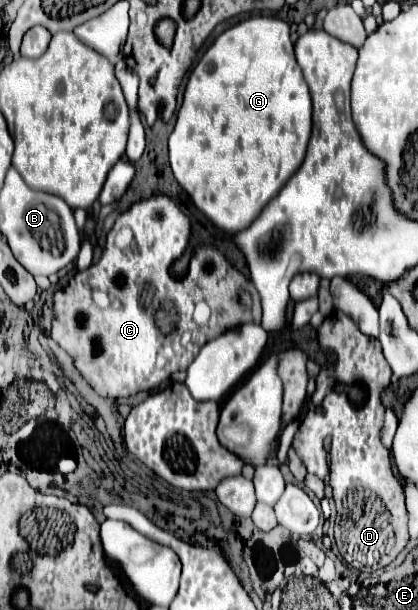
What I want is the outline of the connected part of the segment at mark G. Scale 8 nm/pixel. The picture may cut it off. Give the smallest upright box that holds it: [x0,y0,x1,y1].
[169,17,311,233]

